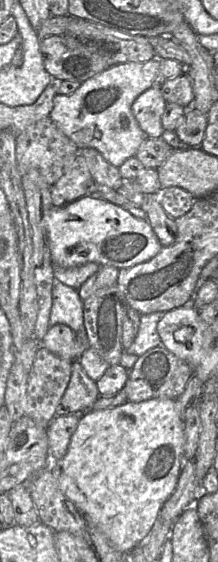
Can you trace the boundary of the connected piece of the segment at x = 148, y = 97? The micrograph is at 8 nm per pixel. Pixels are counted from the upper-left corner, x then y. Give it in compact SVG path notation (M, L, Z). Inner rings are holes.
M151 87L139 95L131 106L131 111L141 130L148 138L162 137L164 129L161 117L166 107L160 89Z

